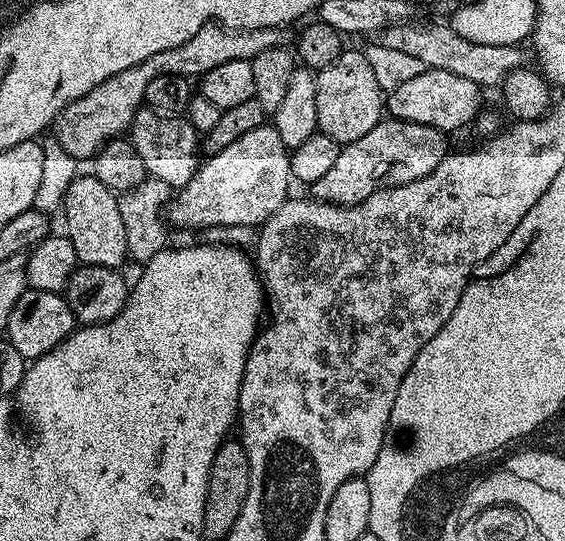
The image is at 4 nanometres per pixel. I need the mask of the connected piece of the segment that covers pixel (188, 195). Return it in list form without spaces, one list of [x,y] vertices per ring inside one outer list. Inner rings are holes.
[[[264,125],[257,129],[252,129],[249,133],[245,133],[245,137],[240,137],[238,141],[233,141],[233,145],[229,145],[226,149],[221,149],[221,153],[207,155],[206,158],[200,162],[199,170],[196,171],[195,176],[193,176],[186,185],[178,188],[178,190],[174,192],[171,202],[167,205],[165,219],[172,228],[201,227],[201,229],[208,229],[211,227],[245,226],[255,229],[262,225],[270,215],[277,213],[277,209],[289,197],[290,191],[287,190],[289,190],[290,187],[293,187],[293,180],[291,177],[291,157],[289,154],[289,148],[285,145],[285,141],[281,141],[281,133],[277,133],[275,126]]]

